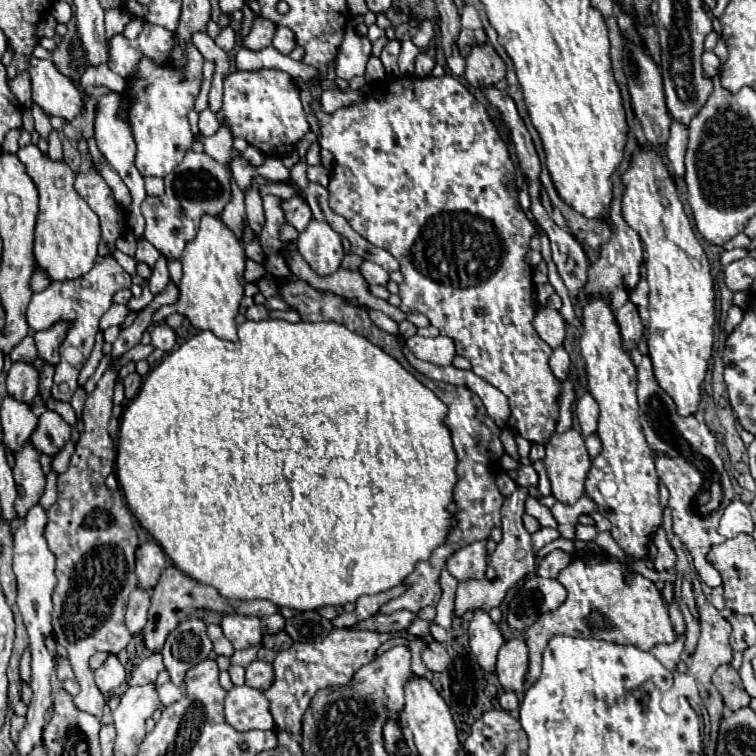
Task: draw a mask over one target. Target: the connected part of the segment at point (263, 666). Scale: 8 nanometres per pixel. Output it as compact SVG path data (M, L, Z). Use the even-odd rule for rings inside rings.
M252 661L252 663L246 667L246 685L248 685L248 687L266 691L268 685L272 685L272 681L274 681L274 669L272 669L270 663Z

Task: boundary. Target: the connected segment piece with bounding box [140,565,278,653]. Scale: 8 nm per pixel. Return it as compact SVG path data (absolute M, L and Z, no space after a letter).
M174 565L166 567L160 581L156 583L156 587L152 589L152 603L148 609L148 621L144 625L144 629L140 631L142 643L148 651L152 653L160 653L160 649L164 647L164 641L168 637L168 633L172 633L172 629L176 629L176 625L186 619L186 615L190 615L192 611L196 611L198 607L208 607L212 611L224 611L224 613L240 613L240 615L256 615L256 617L266 617L278 611L276 605L272 605L270 601L230 601L222 595L218 595L216 589L196 583L194 579L190 579L188 575L184 575L180 569L176 569Z

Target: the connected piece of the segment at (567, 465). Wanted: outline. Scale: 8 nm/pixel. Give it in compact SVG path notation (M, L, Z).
M568 429L562 435L554 433L546 443L544 465L556 501L572 505L584 495L584 479L590 469L590 455L584 447L582 433L574 429Z

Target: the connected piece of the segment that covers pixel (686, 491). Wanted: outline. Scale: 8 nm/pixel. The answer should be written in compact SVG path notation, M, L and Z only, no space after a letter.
M642 357L638 367L638 405L640 405L640 425L644 437L654 455L654 465L660 481L668 487L670 499L668 507L674 519L674 533L680 535L682 543L688 547L694 567L700 579L708 587L720 587L722 579L718 571L704 559L712 543L722 543L724 537L718 535L718 521L724 507L732 501L734 489L728 473L724 471L722 457L716 451L716 439L698 417L680 417L676 413L674 401L658 387L652 375L650 357Z

